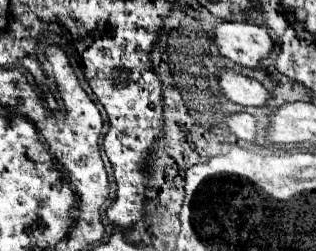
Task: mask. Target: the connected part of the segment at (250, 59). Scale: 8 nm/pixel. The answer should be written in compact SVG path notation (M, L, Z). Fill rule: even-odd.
M225 20L213 28L213 38L223 56L245 68L255 68L273 50L267 28L249 22Z

